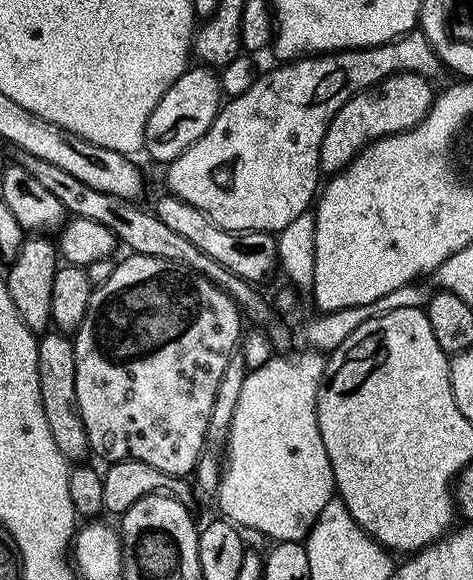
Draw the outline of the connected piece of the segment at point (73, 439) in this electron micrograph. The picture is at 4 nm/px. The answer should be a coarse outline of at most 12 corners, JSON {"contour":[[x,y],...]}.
{"contour":[[64,332],[39,335],[38,382],[54,444],[89,457],[78,408],[76,348]]}

